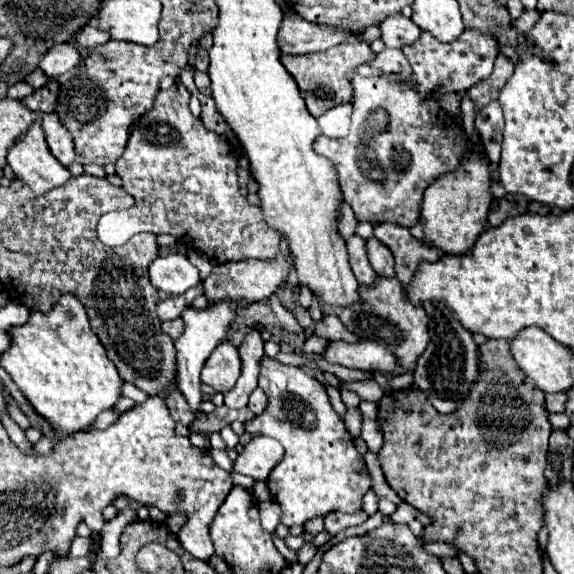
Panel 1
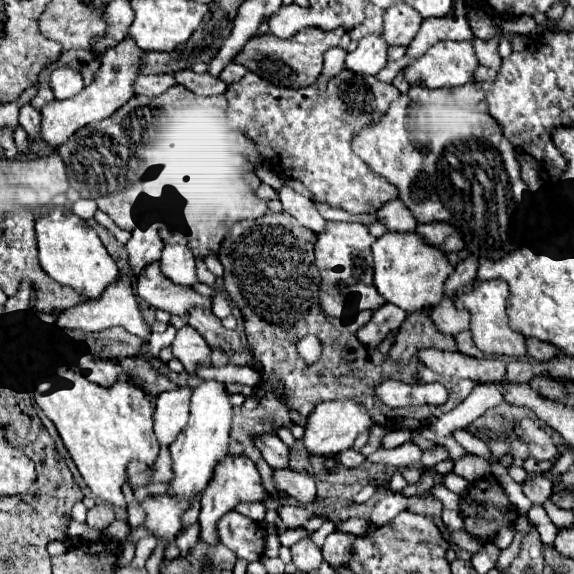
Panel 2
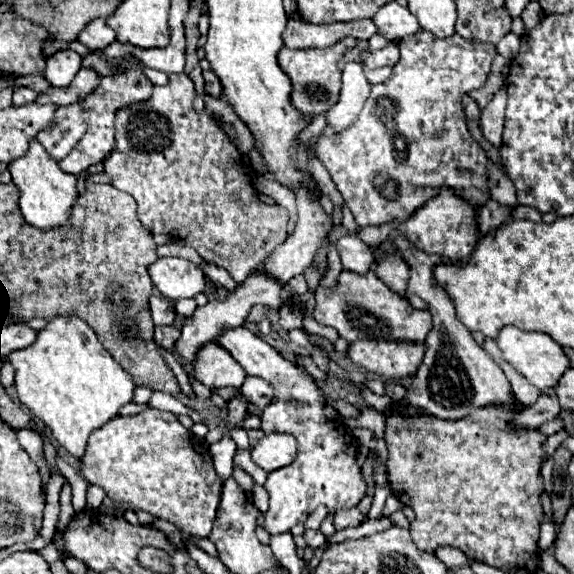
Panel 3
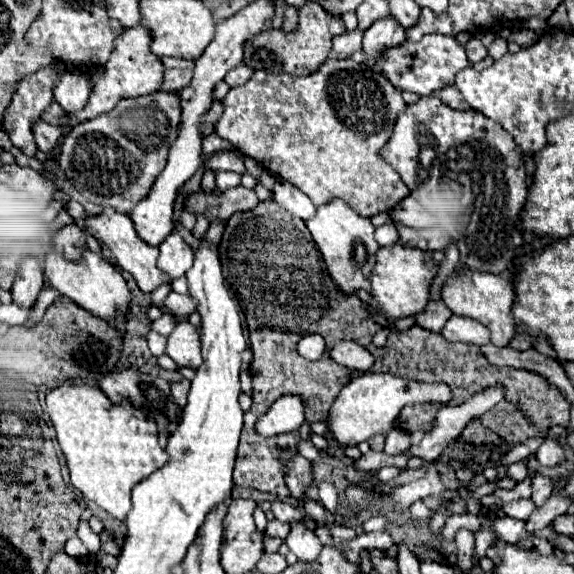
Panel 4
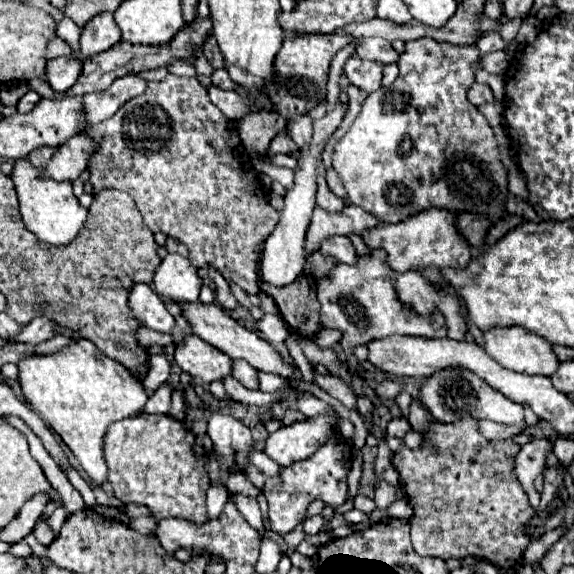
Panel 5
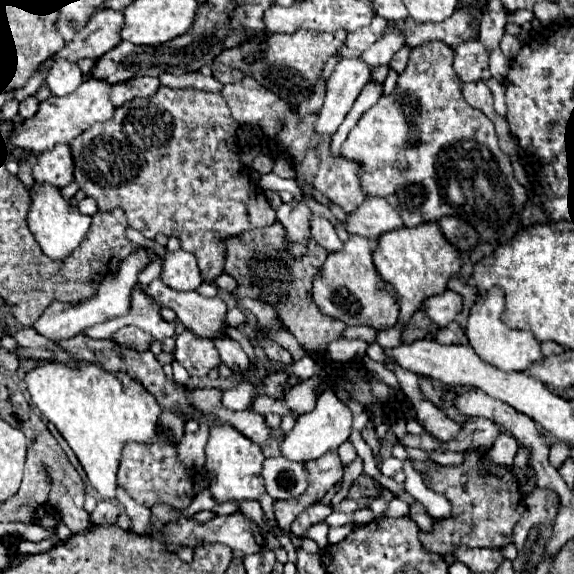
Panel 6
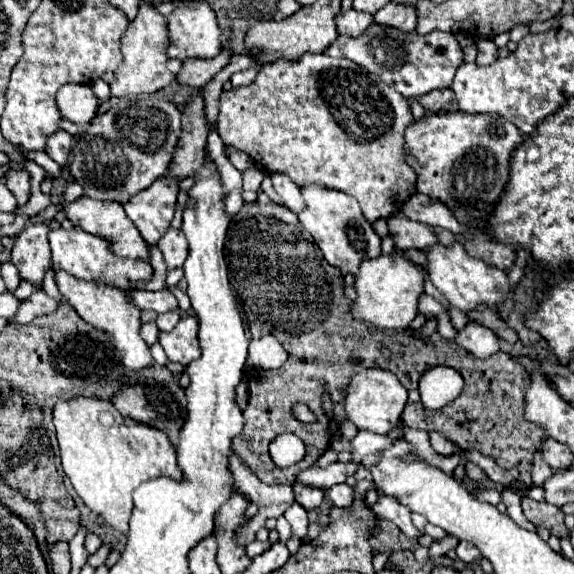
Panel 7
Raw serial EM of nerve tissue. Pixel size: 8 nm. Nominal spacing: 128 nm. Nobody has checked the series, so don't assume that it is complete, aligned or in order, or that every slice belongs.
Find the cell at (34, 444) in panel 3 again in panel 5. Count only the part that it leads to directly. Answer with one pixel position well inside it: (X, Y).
(15, 532)

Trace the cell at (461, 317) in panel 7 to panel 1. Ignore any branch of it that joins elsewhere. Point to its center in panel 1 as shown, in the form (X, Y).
(400, 140)

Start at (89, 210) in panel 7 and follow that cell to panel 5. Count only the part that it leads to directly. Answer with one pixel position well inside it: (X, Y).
(210, 322)

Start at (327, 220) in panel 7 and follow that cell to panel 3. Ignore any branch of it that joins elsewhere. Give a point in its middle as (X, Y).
(361, 307)

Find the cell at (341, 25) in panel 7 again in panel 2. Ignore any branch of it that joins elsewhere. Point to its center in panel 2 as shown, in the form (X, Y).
(335, 59)

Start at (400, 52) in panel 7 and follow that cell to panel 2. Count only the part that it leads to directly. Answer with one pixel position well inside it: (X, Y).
(449, 64)

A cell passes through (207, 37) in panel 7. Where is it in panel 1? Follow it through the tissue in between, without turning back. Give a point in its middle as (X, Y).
(131, 14)

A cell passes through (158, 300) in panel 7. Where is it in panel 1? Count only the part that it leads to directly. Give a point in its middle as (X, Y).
(258, 402)

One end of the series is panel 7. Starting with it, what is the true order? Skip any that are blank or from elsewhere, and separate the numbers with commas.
7, 4, 2, 6, 5, 3, 1

